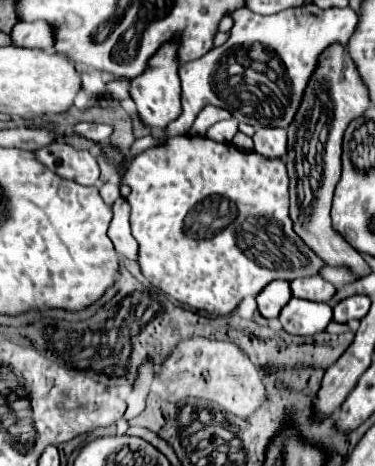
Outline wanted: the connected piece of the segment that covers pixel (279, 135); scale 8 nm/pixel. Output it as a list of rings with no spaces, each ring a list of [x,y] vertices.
[[[260,128],[252,136],[254,152],[264,158],[284,158],[286,154],[286,130],[282,128]]]

